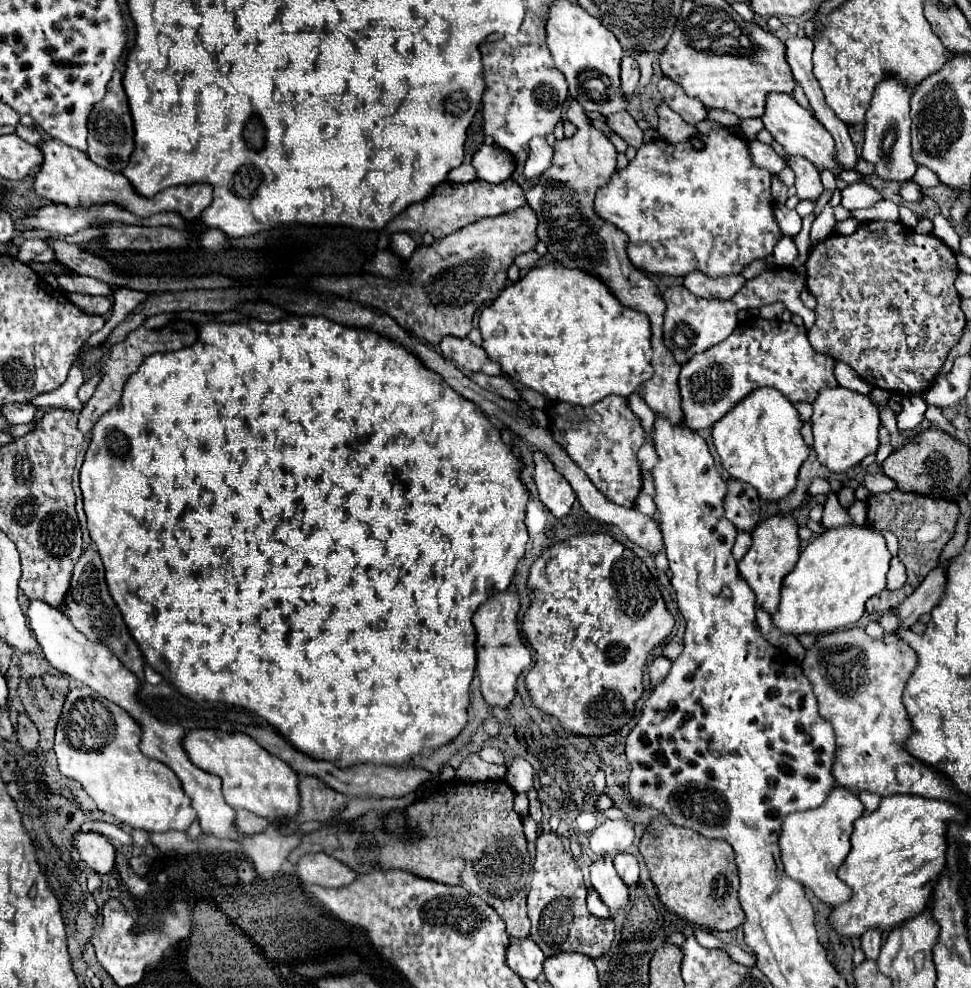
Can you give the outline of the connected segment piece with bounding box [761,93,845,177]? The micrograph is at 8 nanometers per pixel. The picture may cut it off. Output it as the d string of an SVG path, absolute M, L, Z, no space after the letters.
M771 93L767 97L767 109L761 119L765 123L765 129L775 137L775 141L785 147L787 155L805 155L817 171L831 171L835 177L839 177L839 173L845 171L835 159L833 137L825 131L825 127L821 127L821 123L811 115L811 111L803 109L793 97L785 93Z

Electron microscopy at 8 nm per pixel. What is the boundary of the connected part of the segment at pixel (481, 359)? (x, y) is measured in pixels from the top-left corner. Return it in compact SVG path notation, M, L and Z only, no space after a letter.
M445 337L439 343L439 349L445 359L455 363L459 369L467 373L487 373L487 375L503 375L501 367L493 363L483 347L475 347L469 339Z

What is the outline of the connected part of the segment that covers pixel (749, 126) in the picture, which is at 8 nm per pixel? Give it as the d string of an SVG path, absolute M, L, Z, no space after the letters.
M743 119L741 121L741 131L745 133L745 137L749 141L755 141L757 139L757 133L763 129L763 123L761 119Z

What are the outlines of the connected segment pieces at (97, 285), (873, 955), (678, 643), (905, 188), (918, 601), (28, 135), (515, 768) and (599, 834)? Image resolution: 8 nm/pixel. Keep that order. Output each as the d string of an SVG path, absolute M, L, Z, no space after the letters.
M56 272L59 285L63 285L67 291L71 293L89 293L89 295L109 295L109 285L99 281L99 279L91 279L91 277L69 277L63 273Z
M867 931L861 937L861 949L865 953L865 959L877 959L881 951L881 933L879 931Z
M679 637L669 639L669 641L665 643L665 647L663 647L663 655L665 655L667 659L671 659L671 661L675 661L675 659L681 655L681 651L683 651L683 641L681 641Z
M907 179L899 185L899 195L907 203L919 203L923 199L923 187L915 179Z
M947 565L943 567L937 567L933 569L925 581L917 587L917 591L913 591L913 595L909 595L897 609L895 609L895 615L899 619L899 629L911 629L919 615L923 613L931 613L933 605L939 603L941 599L941 593L945 589L945 571L947 571Z
M19 125L17 127L17 135L21 135L25 141L29 141L31 145L39 145L41 141L43 141L43 137L39 135L39 131L35 131L35 129L31 129L31 127L23 127L23 125Z
M513 757L509 771L503 779L515 793L525 793L529 791L529 787L533 787L533 767L527 759L523 757Z
M607 819L591 833L591 851L597 855L623 853L635 839L633 823L623 819Z

